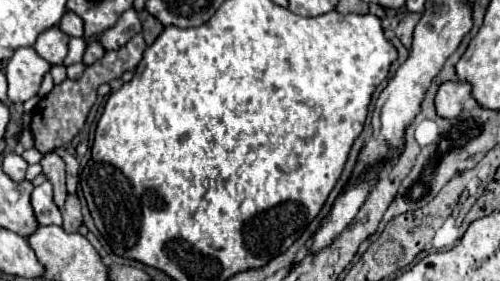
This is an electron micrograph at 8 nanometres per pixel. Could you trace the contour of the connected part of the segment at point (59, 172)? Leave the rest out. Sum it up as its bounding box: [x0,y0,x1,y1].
[41,153,67,209]

